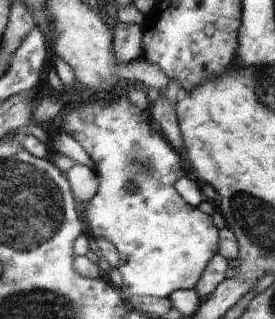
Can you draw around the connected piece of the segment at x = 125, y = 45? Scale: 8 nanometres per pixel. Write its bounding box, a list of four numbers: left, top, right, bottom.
[112,22,143,65]

